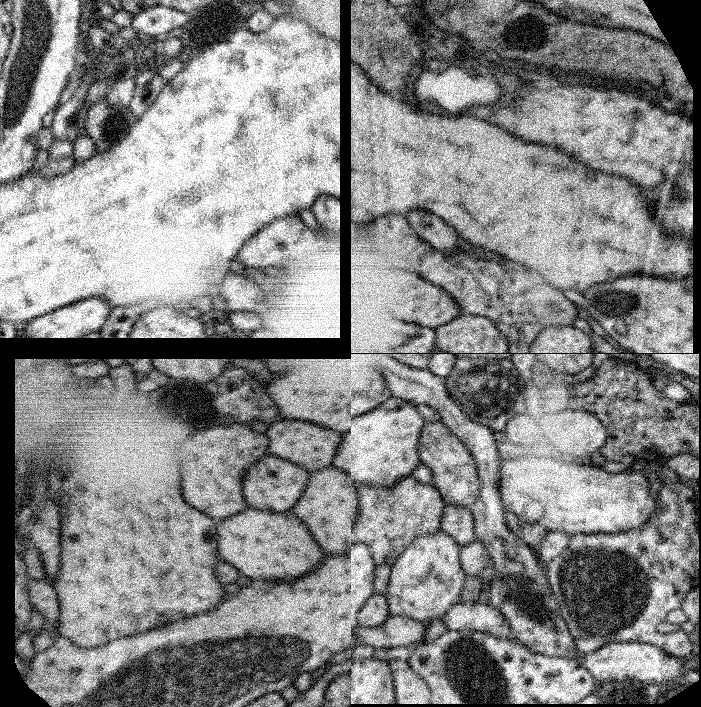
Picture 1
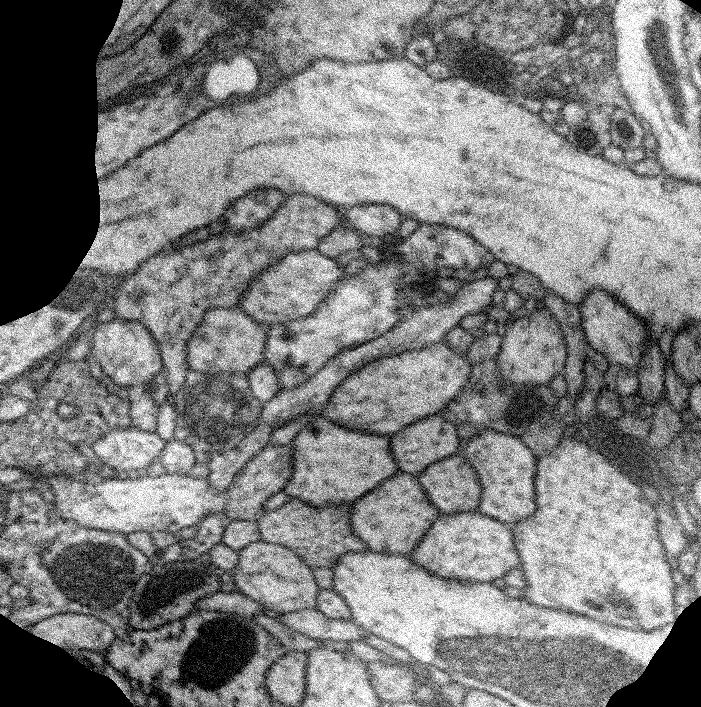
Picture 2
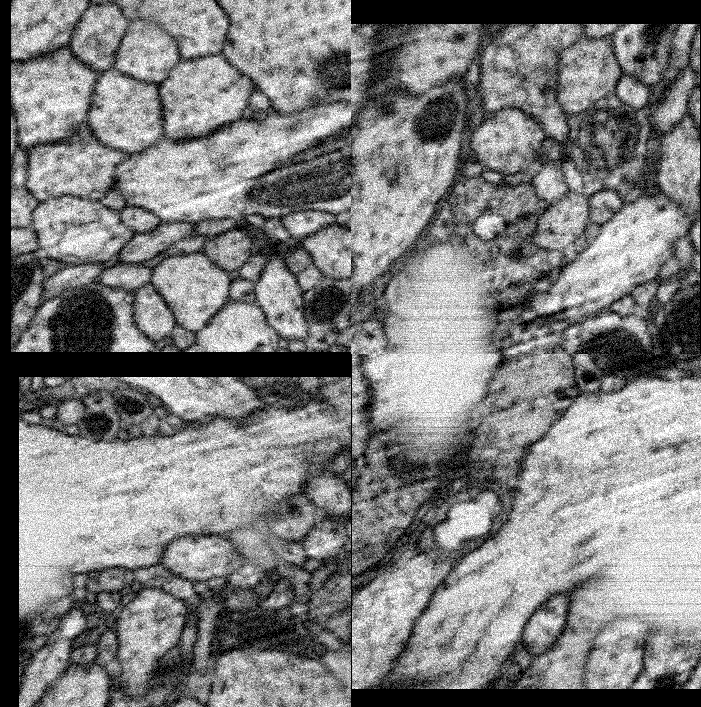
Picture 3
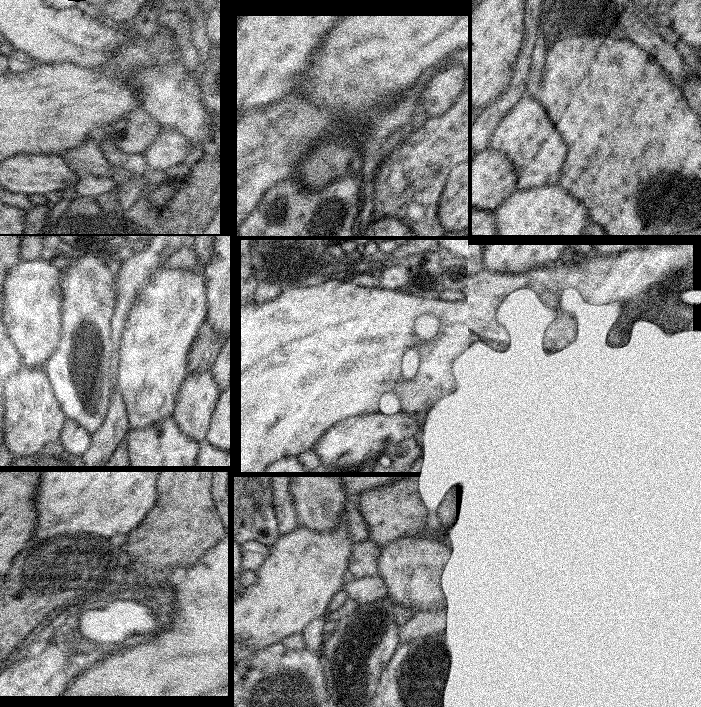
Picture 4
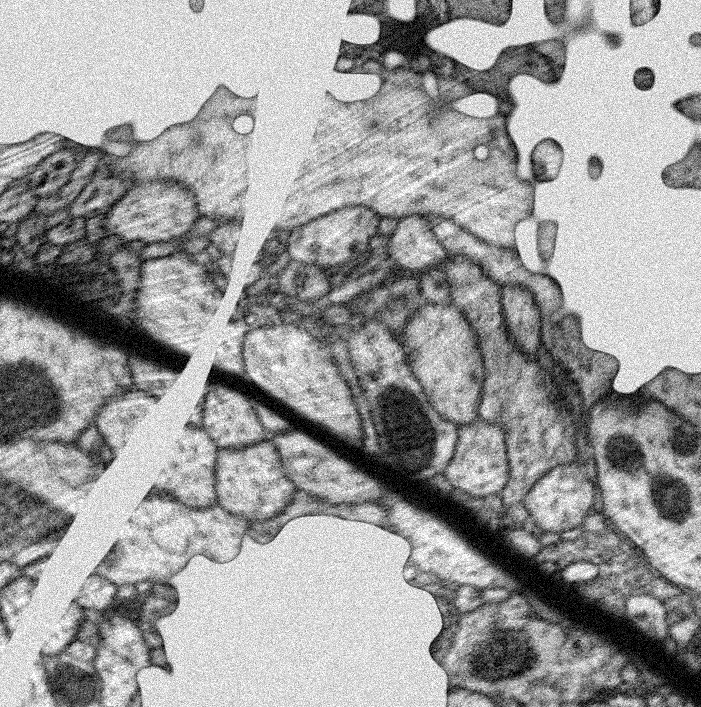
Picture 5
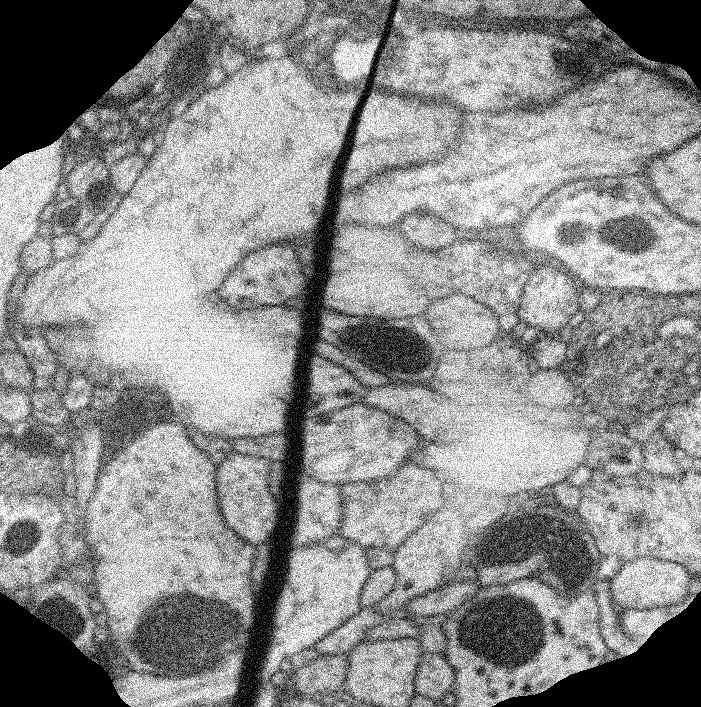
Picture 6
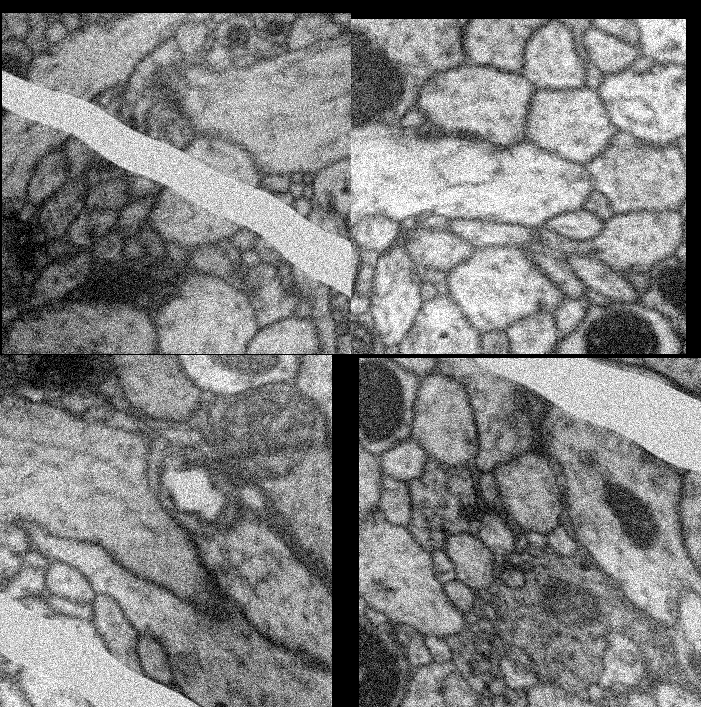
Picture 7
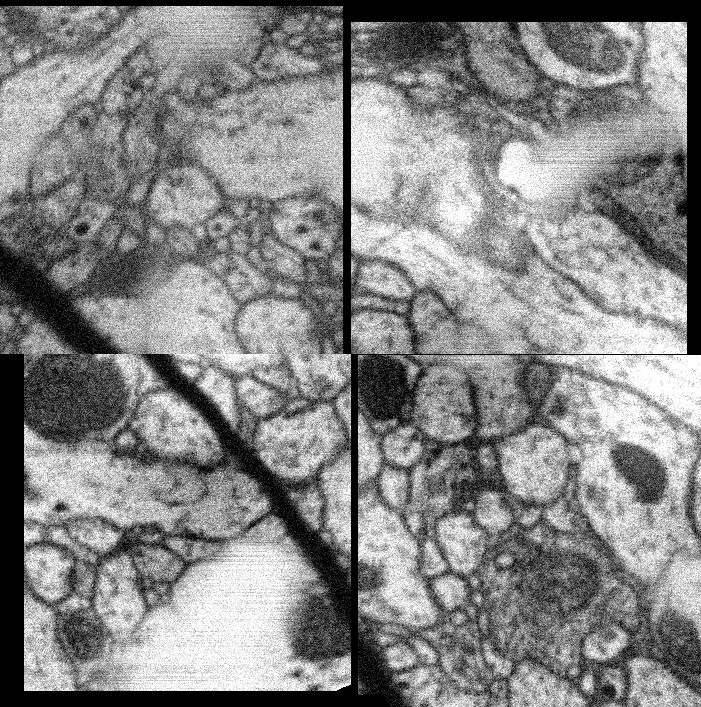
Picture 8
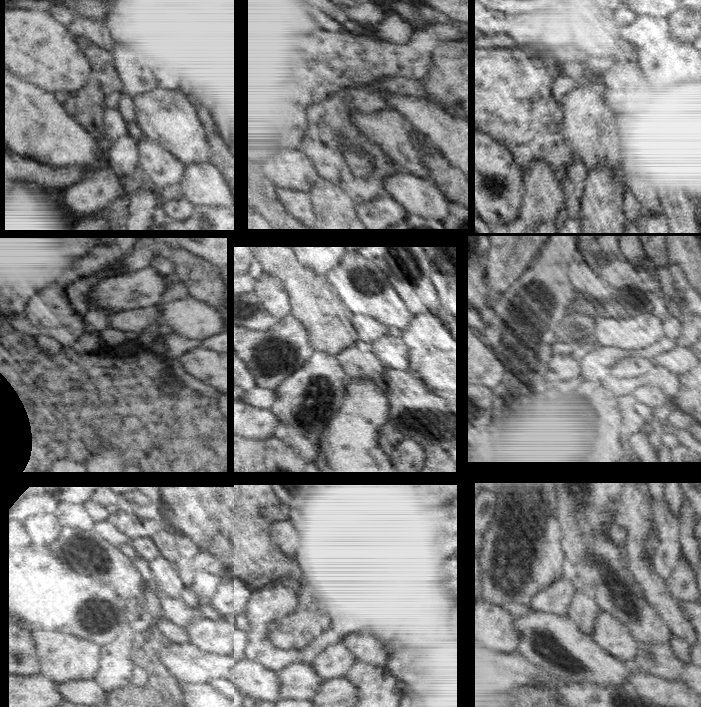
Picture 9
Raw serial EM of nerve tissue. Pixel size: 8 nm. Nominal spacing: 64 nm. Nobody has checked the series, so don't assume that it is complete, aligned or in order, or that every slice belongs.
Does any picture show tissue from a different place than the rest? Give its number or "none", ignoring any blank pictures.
9

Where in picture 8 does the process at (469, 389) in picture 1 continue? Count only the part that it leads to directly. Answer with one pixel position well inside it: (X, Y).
(445, 478)

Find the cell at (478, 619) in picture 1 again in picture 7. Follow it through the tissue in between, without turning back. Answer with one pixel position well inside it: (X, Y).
(600, 278)

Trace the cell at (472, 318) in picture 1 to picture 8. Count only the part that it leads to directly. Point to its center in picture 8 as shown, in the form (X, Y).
(443, 401)

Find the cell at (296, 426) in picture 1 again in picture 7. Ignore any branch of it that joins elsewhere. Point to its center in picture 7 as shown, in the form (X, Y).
(611, 54)

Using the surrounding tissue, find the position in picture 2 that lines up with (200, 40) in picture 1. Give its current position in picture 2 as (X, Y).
(500, 81)

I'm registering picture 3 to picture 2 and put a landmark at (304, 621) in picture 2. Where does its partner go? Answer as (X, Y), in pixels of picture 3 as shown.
(131, 253)

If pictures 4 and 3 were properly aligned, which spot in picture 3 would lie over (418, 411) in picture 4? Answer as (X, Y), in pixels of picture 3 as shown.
(77, 571)

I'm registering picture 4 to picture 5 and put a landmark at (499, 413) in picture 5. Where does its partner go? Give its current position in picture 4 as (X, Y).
(4, 365)

